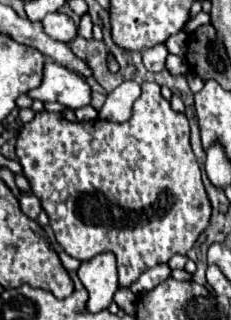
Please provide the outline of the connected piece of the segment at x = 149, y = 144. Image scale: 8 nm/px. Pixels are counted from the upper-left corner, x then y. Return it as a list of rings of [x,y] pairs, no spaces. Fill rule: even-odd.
[[[144,82],[142,84],[142,96],[134,102],[134,114],[128,122],[124,124],[110,124],[106,120],[90,120],[90,122],[70,122],[66,120],[60,112],[36,112],[34,120],[24,124],[20,134],[18,134],[18,142],[16,142],[16,156],[24,168],[24,176],[28,178],[34,194],[40,198],[42,208],[46,210],[46,214],[50,216],[50,226],[54,230],[54,236],[58,240],[58,244],[64,248],[64,252],[80,262],[88,262],[90,258],[94,258],[96,254],[104,254],[104,252],[112,252],[118,260],[118,282],[124,288],[130,288],[146,270],[158,266],[158,264],[168,264],[168,260],[174,254],[188,254],[188,250],[194,246],[194,242],[198,240],[200,232],[204,232],[208,228],[208,218],[210,218],[210,202],[208,196],[204,192],[202,186],[202,178],[200,178],[200,168],[196,162],[196,156],[192,154],[190,148],[190,128],[188,128],[188,120],[184,114],[176,114],[170,104],[162,98],[160,94],[160,86],[154,82]],[[66,204],[66,214],[58,214],[58,206]]]

